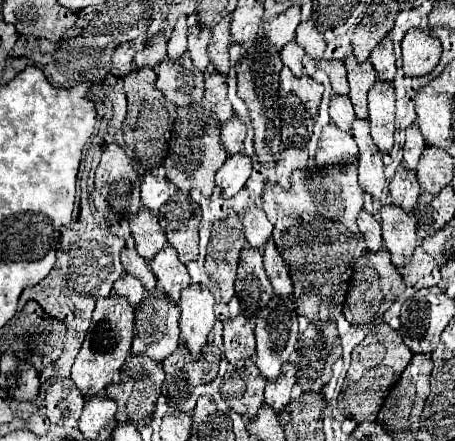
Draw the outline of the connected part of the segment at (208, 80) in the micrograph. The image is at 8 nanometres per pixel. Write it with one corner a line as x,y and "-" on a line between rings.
207,71
205,75
205,97
215,111
217,119
223,123
233,117
231,103
227,99
227,77
219,71

